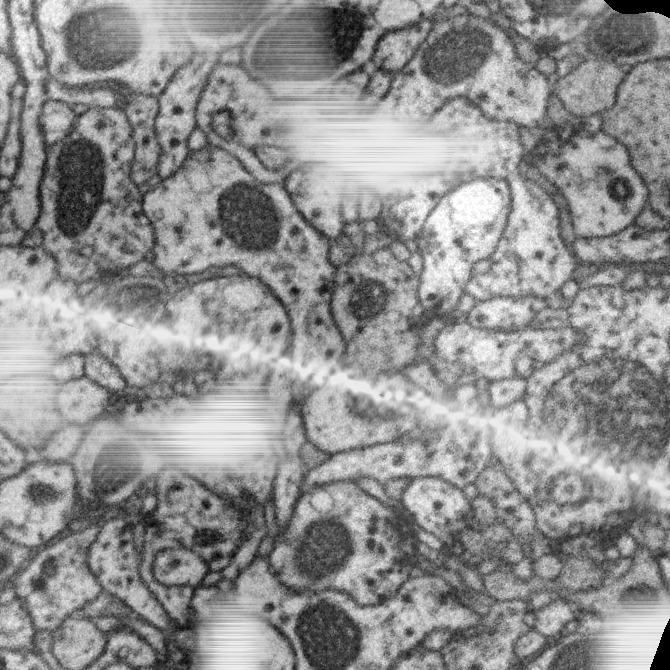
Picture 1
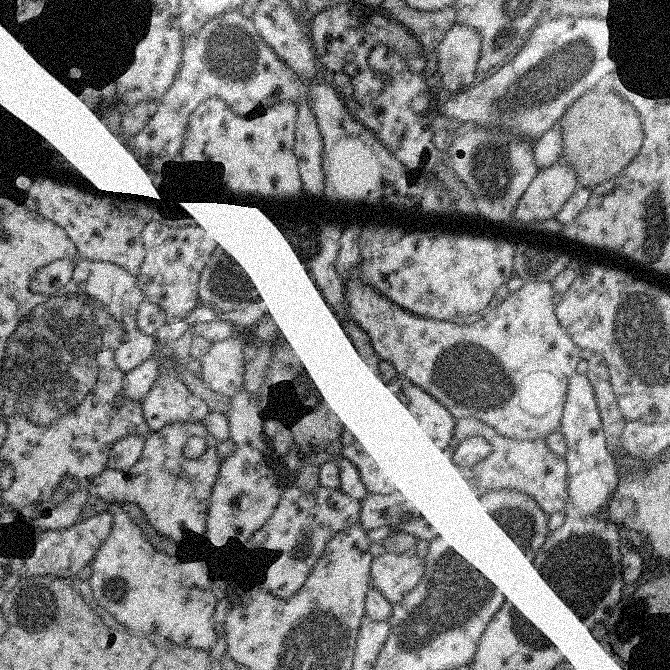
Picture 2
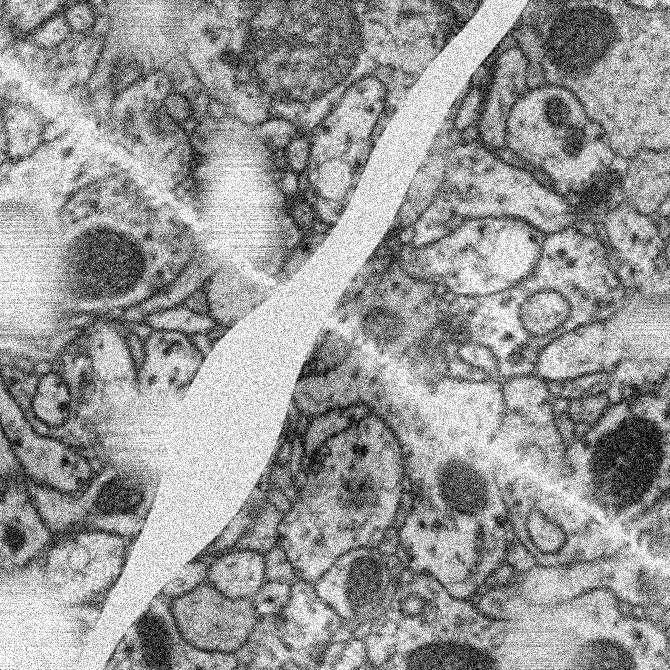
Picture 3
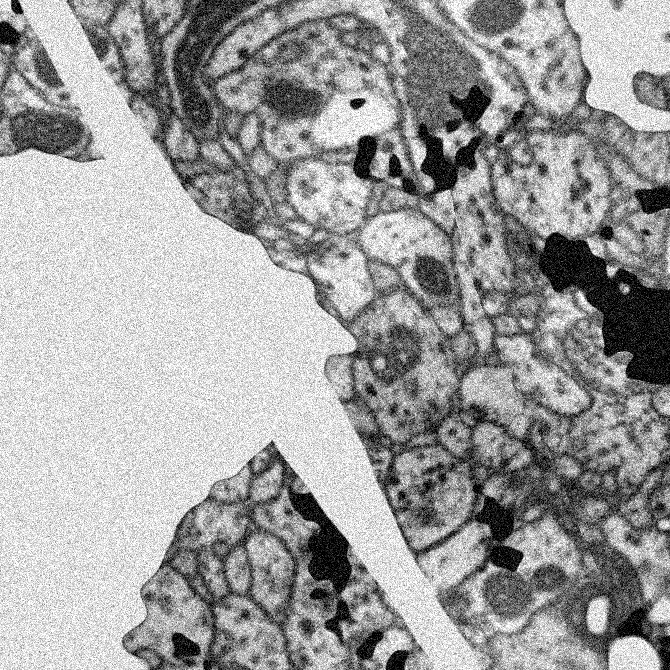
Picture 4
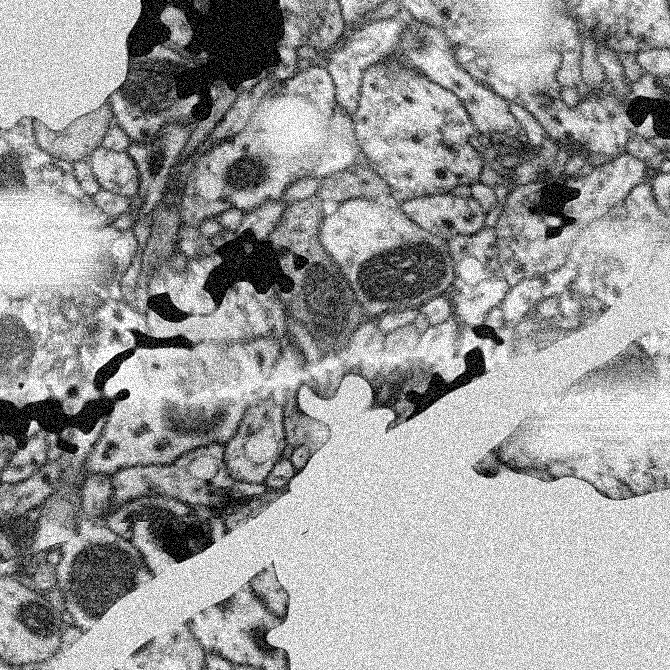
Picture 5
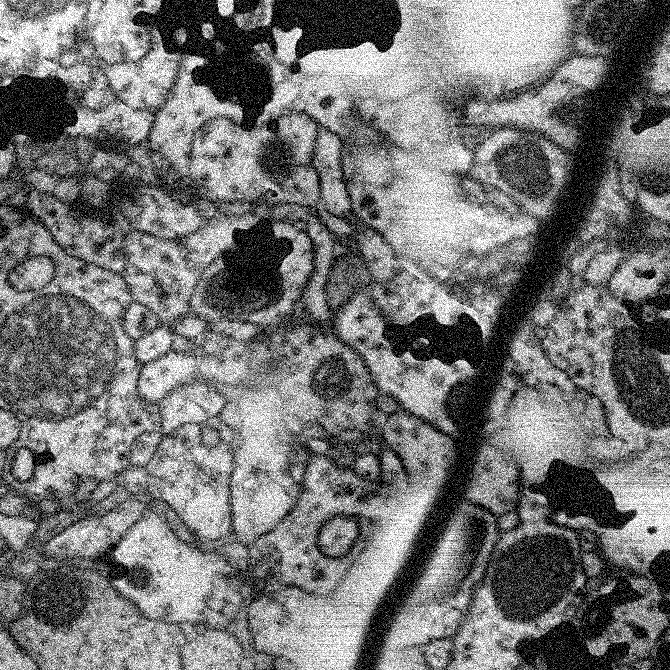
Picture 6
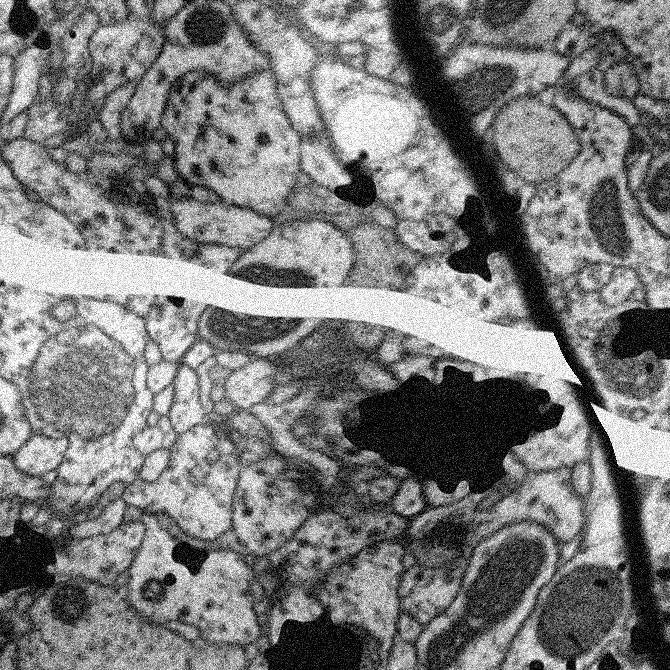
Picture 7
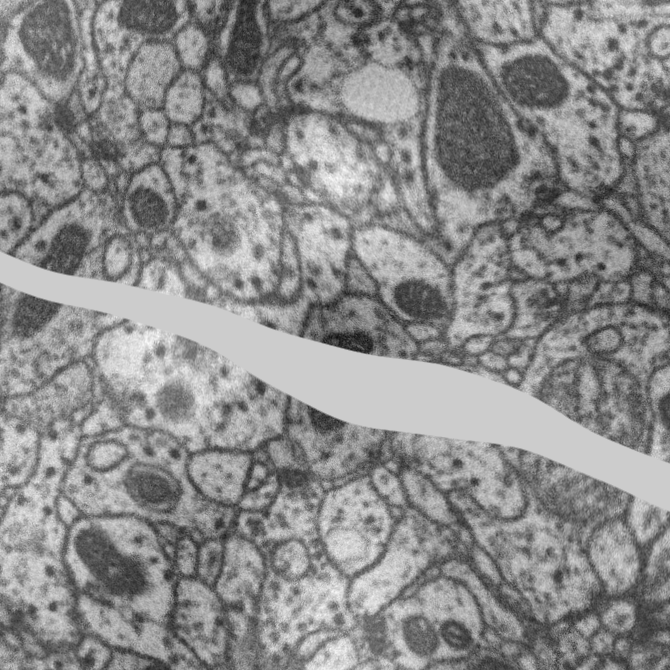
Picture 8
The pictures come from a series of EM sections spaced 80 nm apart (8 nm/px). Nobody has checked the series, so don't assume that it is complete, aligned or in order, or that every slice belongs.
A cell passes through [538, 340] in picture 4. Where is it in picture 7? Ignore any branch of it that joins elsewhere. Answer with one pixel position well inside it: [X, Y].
[93, 383]

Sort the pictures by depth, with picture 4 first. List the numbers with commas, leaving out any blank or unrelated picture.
4, 8, 3, 1, 6, 2, 7, 5

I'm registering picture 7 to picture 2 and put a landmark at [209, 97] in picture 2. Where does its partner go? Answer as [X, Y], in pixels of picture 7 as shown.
[186, 72]

